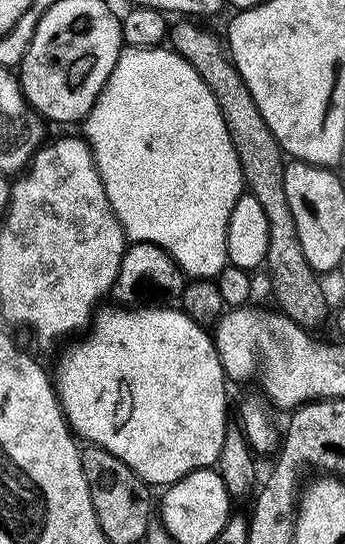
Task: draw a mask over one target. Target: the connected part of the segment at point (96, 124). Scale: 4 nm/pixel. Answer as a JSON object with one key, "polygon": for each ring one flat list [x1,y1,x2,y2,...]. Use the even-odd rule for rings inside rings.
{"polygon":[[125,48,83,129,129,242,162,247,189,278,218,278,230,265,228,224,246,186,226,119,202,75,171,48]]}

